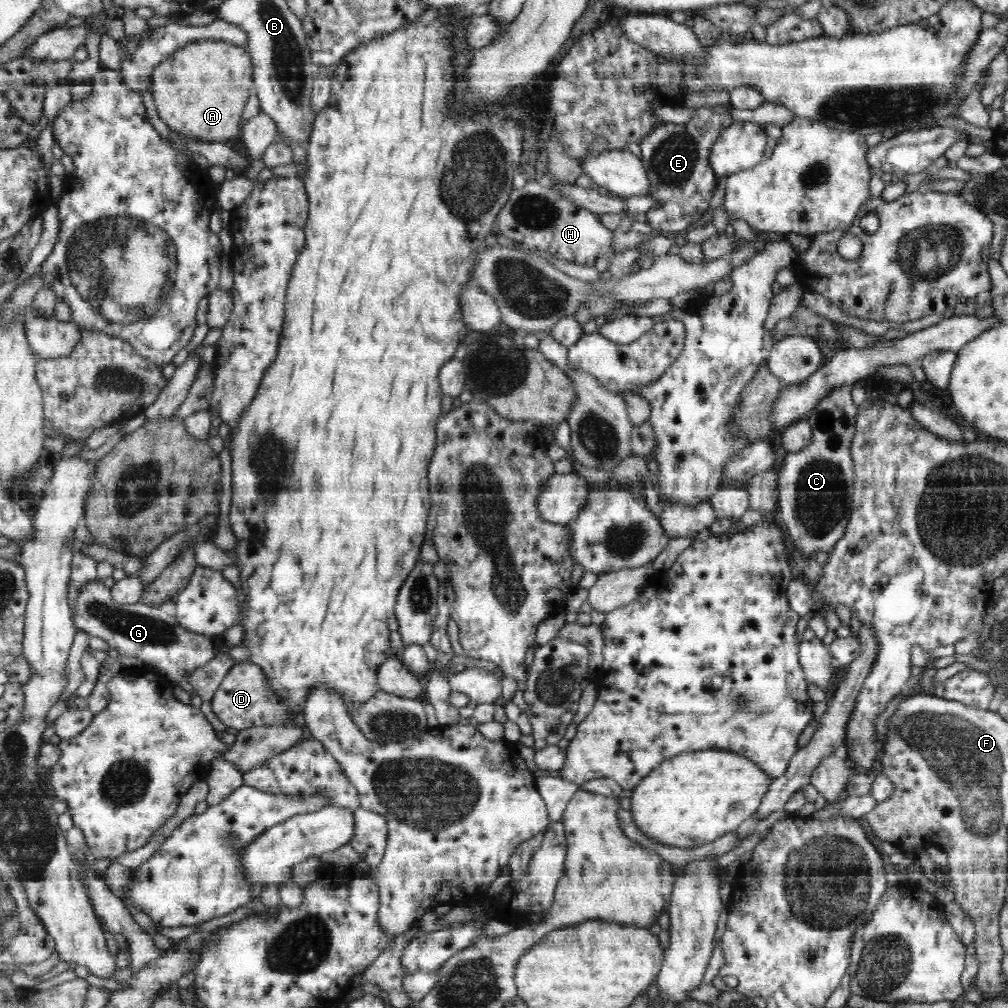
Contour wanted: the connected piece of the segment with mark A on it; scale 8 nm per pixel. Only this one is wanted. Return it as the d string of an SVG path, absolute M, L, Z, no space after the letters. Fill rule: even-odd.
M222 40L188 42L186 46L179 48L176 54L162 60L152 74L151 84L157 114L166 122L170 131L190 144L220 144L236 138L240 134L240 122L244 122L240 116L250 98L254 82L254 66L251 59L252 56L245 47L235 46Z

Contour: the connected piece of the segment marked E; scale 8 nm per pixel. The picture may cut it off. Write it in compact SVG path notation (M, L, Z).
M718 104L714 107L698 107L693 112L693 117L690 117L688 124L672 124L665 122L660 127L654 128L645 139L642 140L640 146L640 154L642 154L642 164L645 165L646 172L648 172L650 184L652 184L652 191L650 191L650 198L654 198L656 204L651 207L646 213L647 224L653 230L658 230L665 235L670 233L678 233L681 230L686 230L686 227L691 222L696 222L703 216L707 202L712 200L714 194L714 186L716 186L716 174L710 168L709 151L716 140L721 136L724 129L729 128L734 124L730 118L729 112L732 111L732 106Z

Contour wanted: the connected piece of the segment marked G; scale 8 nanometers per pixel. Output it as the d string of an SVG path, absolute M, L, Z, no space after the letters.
M98 579L85 582L75 600L76 610L72 617L77 630L102 638L122 656L138 657L146 666L156 667L159 675L170 685L188 688L186 676L216 657L216 647L206 635L183 630L175 616L168 616L157 606L142 602L130 605L114 603L111 588Z

